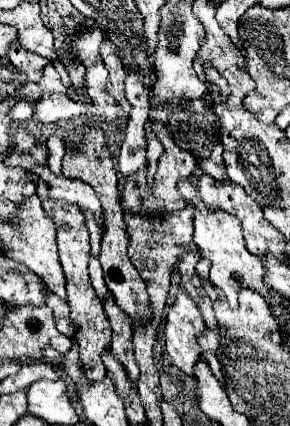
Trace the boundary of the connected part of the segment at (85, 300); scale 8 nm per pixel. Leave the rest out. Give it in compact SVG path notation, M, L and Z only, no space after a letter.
M41 195L39 197L43 203L43 209L49 217L53 217L55 227L57 227L57 245L59 245L59 257L61 257L61 265L67 277L67 301L71 307L71 321L77 323L75 335L73 339L79 345L79 359L83 363L83 371L85 377L89 381L101 381L105 377L105 365L101 361L101 353L105 349L109 349L111 343L111 327L107 323L107 315L103 311L101 301L97 299L97 293L89 281L89 229L85 225L85 215L79 207L65 203L65 201L57 201L51 199L49 195Z

